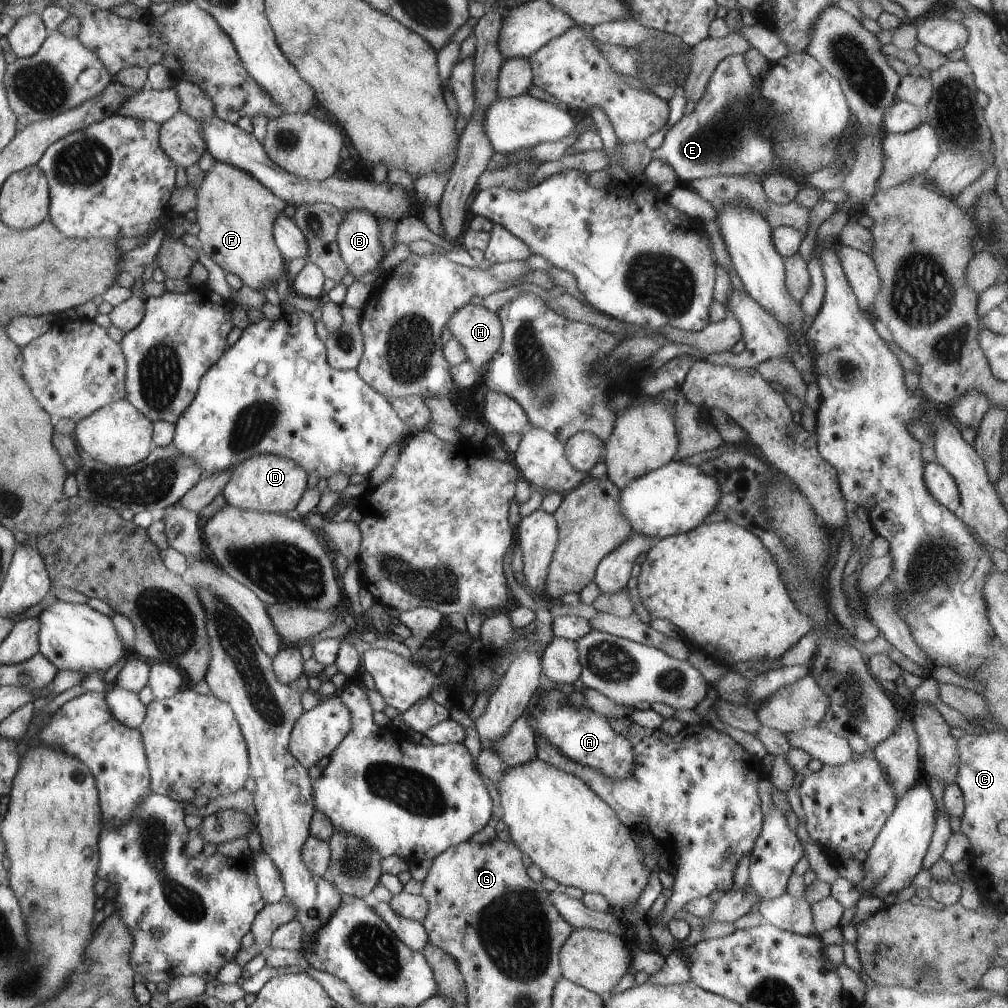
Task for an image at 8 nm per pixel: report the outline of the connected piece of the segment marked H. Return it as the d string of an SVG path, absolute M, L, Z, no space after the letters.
M468 303L459 308L447 327L464 348L467 360L477 369L491 361L503 339L498 315L482 305Z

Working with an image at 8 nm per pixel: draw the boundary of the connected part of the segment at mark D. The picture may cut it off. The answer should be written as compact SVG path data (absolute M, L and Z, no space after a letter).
M262 453L251 456L233 468L230 480L223 488L220 497L226 499L228 504L241 509L277 513L290 512L298 506L300 497L311 485L311 479L307 475L306 469L299 467L294 460L274 453Z

